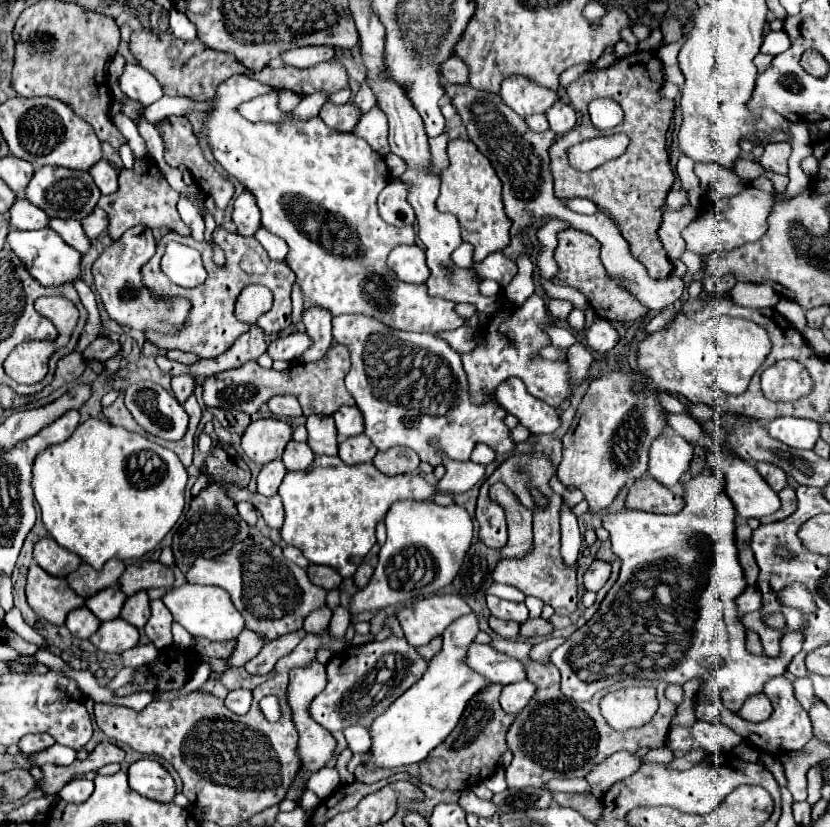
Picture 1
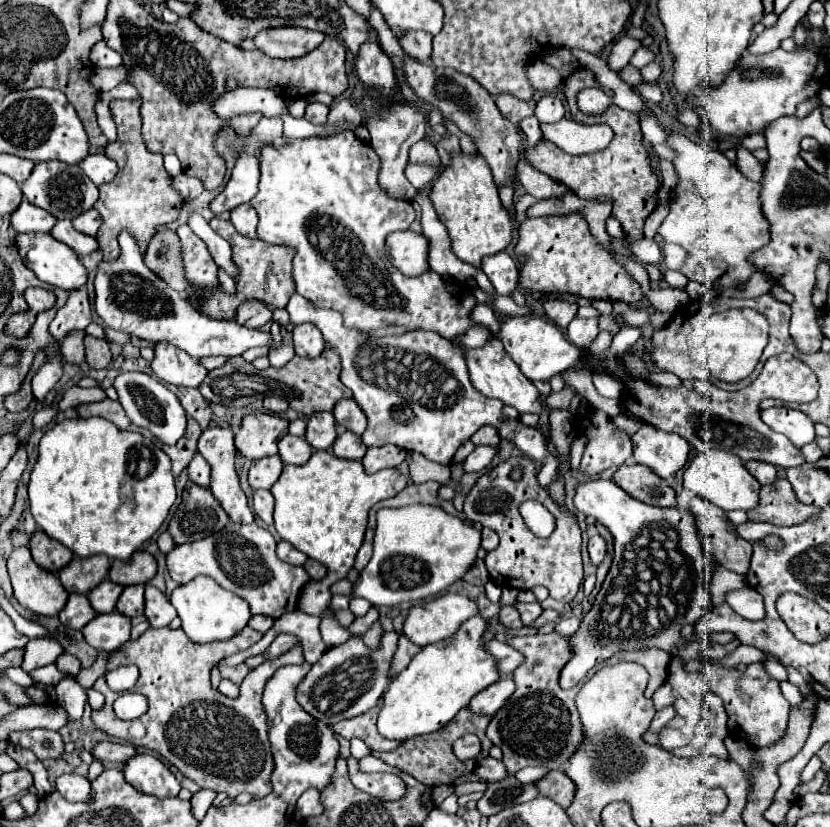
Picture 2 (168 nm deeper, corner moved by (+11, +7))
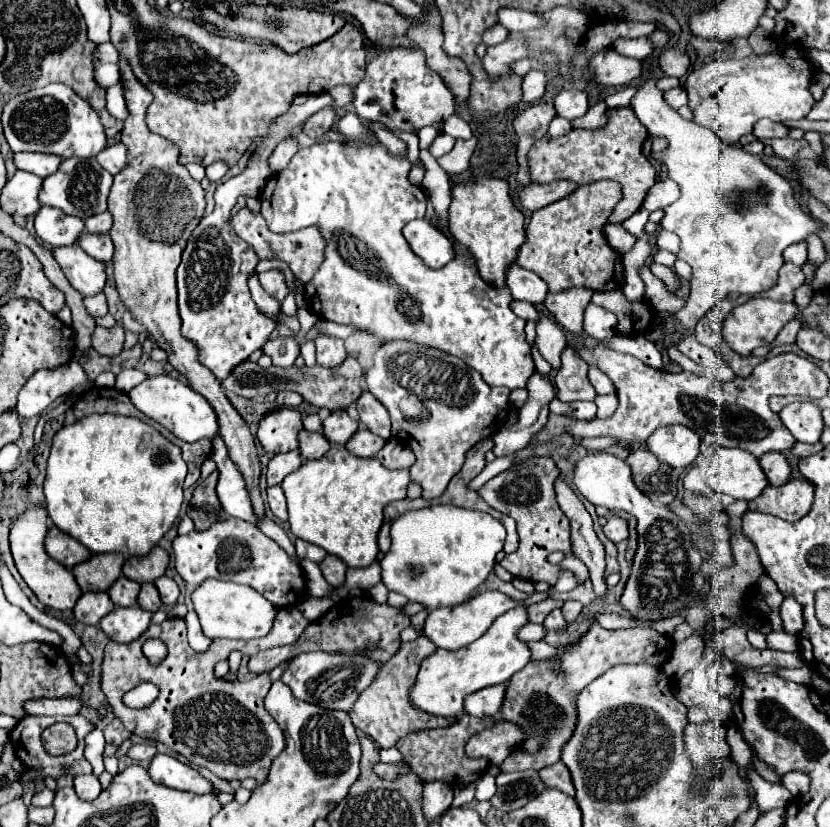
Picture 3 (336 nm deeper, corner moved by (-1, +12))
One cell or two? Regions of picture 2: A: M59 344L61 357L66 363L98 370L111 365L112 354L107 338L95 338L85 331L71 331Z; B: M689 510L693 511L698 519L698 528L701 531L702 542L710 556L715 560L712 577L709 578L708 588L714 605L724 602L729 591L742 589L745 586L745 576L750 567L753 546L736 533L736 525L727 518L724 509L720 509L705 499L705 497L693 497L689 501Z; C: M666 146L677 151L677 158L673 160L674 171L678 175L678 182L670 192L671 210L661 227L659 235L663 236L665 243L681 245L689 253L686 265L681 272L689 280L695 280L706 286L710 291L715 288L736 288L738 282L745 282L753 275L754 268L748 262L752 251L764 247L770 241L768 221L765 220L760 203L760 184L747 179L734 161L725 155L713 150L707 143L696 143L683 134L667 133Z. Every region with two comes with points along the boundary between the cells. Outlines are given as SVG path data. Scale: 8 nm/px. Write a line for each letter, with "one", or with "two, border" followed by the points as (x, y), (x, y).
A: two, border (86, 334), (83, 338), (85, 365)
B: two, border (715, 564), (720, 564), (729, 571), (744, 577)
C: one

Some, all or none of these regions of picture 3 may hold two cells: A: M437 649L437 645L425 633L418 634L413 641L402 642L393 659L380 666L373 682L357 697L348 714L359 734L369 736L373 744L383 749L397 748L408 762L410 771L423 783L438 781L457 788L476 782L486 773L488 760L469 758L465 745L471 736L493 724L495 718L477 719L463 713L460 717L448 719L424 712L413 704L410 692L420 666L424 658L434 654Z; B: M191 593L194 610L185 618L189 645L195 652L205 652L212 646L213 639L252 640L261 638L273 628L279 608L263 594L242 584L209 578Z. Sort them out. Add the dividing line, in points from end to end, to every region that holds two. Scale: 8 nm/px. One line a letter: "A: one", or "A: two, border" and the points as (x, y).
A: two, border (459, 717), (454, 723), (447, 726), (409, 732), (401, 737), (394, 746)
B: two, border (194, 609), (202, 631), (212, 639)

